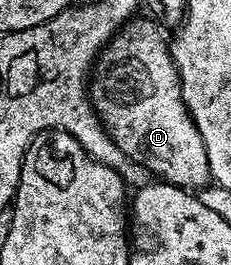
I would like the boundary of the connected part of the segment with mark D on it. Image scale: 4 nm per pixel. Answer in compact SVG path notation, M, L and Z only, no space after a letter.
M132 18L111 37L111 43L106 48L100 51L97 57L97 63L93 69L93 75L89 80L89 95L91 105L95 107L95 115L99 117L103 127L107 129L107 135L114 140L116 146L120 148L123 155L128 160L136 165L142 166L148 173L156 172L156 177L164 178L170 183L177 183L180 187L185 187L189 190L202 190L212 183L211 171L209 170L209 162L207 161L207 151L205 150L205 142L201 140L201 134L197 130L197 126L193 122L193 118L189 114L189 110L183 101L183 91L179 85L179 71L175 69L175 59L171 56L171 50L168 41L163 40L163 36L150 24L152 21L139 20L140 18Z

